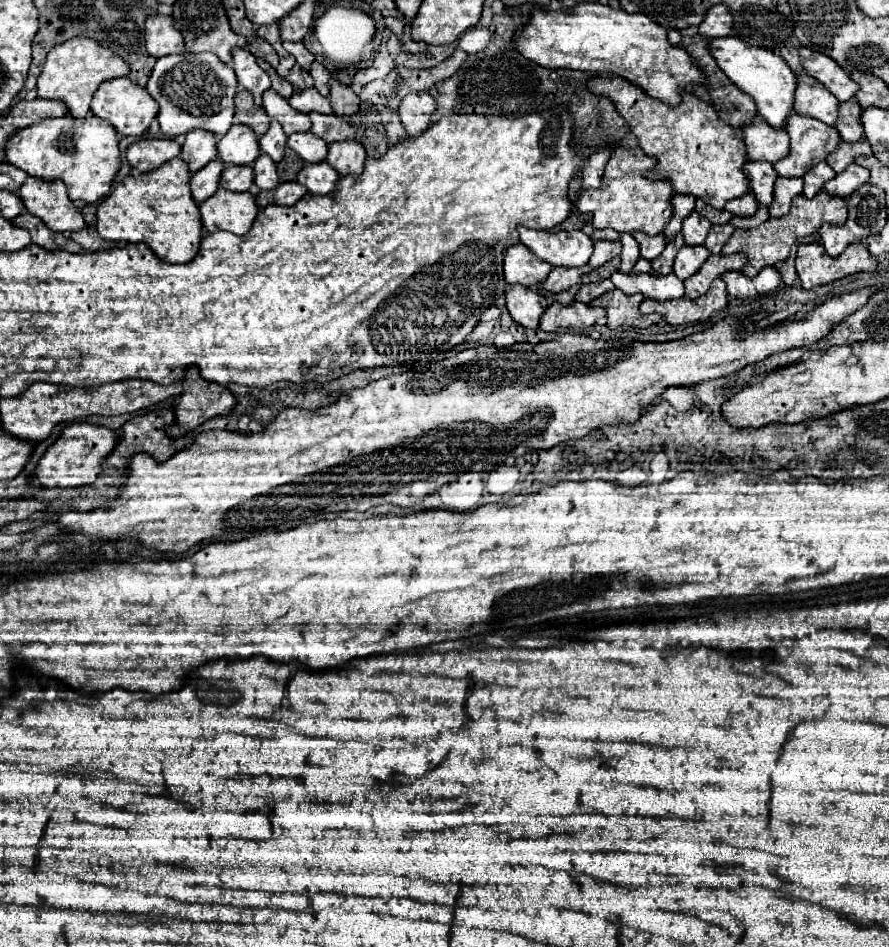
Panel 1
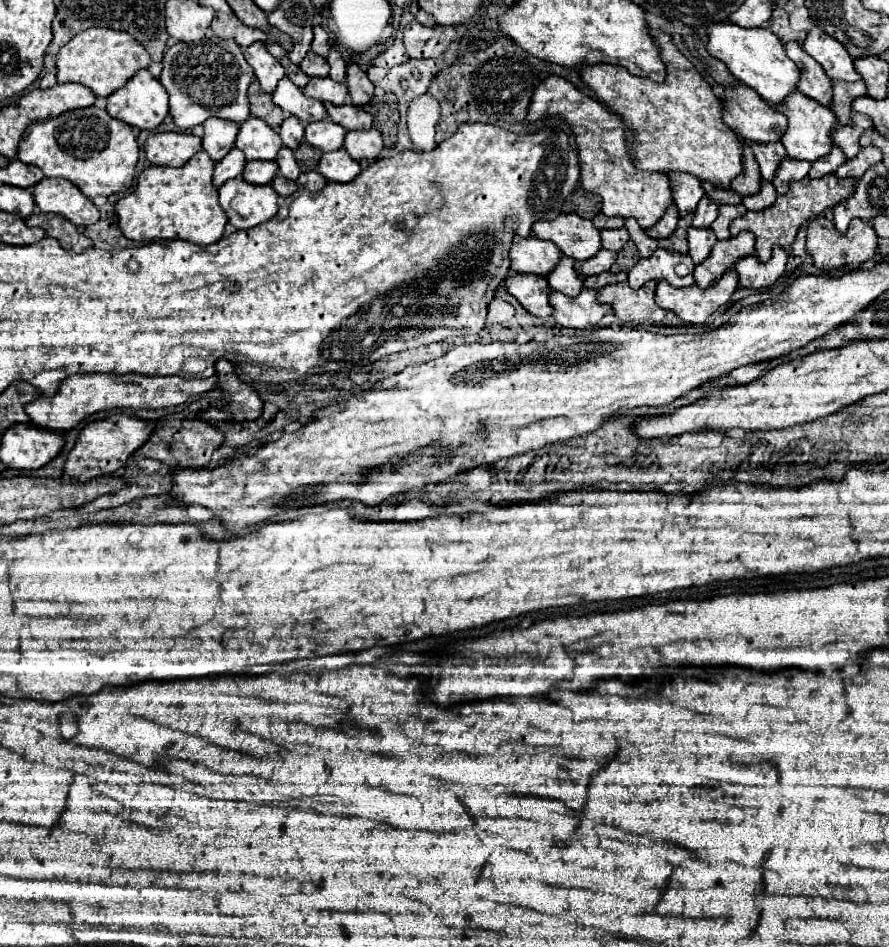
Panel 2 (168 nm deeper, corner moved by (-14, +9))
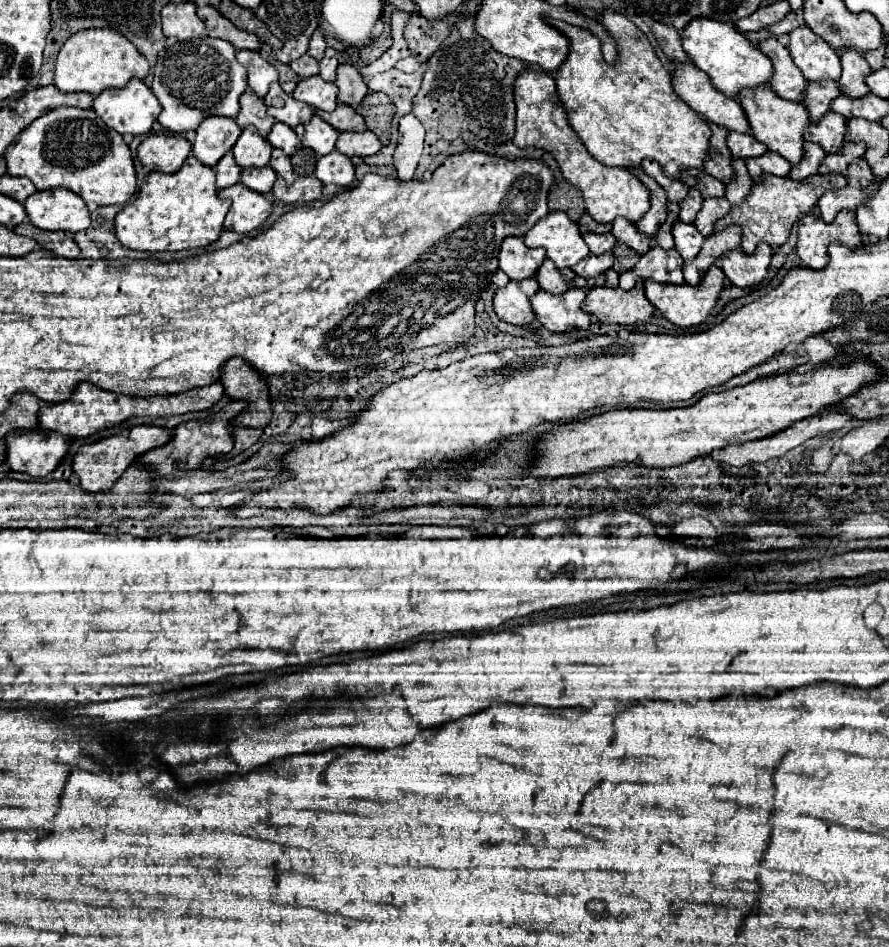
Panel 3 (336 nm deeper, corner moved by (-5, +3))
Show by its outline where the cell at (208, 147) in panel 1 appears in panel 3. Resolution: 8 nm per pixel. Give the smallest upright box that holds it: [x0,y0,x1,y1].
[192,116,242,166]

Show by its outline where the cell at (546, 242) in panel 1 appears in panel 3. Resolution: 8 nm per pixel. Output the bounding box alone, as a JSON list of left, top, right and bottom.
[524,212,590,268]

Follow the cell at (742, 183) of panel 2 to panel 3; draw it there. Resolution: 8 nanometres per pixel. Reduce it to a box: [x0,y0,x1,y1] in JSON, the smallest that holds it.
[706,122,734,184]

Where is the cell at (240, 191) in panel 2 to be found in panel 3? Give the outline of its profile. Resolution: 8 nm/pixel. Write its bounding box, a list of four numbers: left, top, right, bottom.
[218,182,272,234]

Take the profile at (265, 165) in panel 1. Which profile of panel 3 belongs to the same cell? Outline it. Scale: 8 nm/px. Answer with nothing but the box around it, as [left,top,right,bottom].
[270,150,294,184]

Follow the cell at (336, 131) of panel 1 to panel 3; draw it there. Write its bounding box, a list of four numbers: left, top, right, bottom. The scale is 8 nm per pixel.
[318,104,366,132]

